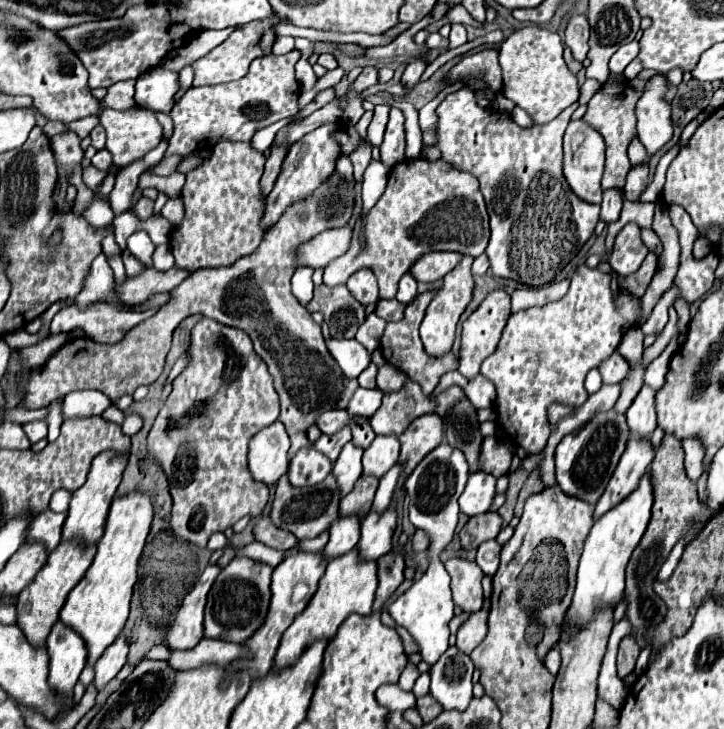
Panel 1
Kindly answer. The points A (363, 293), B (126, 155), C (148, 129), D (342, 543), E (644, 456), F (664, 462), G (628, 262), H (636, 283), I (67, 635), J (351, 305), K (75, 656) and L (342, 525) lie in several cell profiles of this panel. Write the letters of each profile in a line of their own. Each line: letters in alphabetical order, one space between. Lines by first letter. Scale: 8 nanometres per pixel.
A
B C
D L
E
F
G
H
I K
J

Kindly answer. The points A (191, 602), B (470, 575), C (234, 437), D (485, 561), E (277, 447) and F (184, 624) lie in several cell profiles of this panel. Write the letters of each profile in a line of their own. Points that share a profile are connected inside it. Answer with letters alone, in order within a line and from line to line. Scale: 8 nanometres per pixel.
A F
B
C
D
E

